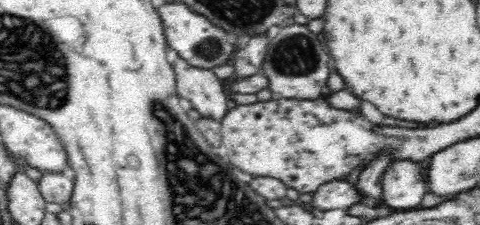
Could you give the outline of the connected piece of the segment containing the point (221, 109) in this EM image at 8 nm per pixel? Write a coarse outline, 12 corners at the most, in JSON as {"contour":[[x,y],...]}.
{"contour":[[181,57],[174,71],[178,95],[202,117],[221,122],[230,101],[211,69]]}

